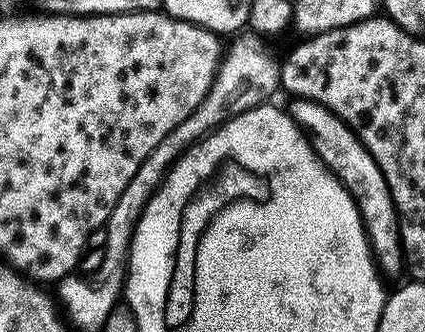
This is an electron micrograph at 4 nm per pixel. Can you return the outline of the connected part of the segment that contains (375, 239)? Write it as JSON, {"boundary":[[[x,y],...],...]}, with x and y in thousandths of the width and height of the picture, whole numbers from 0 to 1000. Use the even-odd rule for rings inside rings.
{"boundary":[[[736,289],[694,298],[682,319],[675,319],[675,340],[689,352],[699,383],[718,401],[718,413],[736,437],[736,452],[760,497],[793,527],[840,611],[840,636],[849,642],[849,672],[859,681],[859,708],[868,717],[868,738],[894,810],[908,828],[946,822],[948,768],[944,705],[936,702],[934,633],[925,623],[911,542],[868,449],[849,431],[849,413],[786,331],[772,331]]]}

